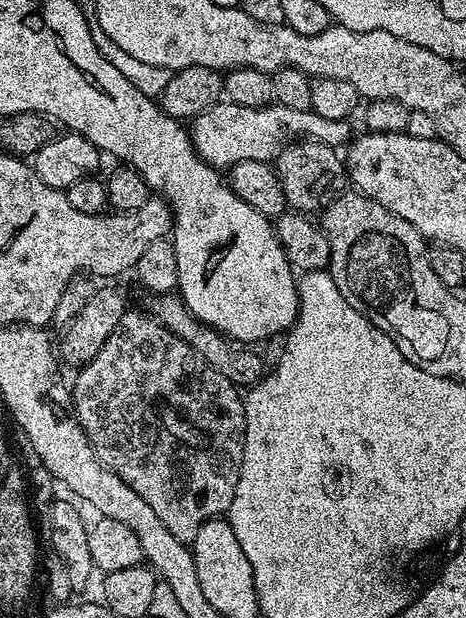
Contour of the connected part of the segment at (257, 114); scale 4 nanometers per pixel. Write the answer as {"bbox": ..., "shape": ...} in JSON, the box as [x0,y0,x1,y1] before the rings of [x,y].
{"bbox":[189,101,352,169],"shape":[[[220,101],[214,103],[205,113],[190,120],[189,134],[195,152],[210,167],[230,169],[241,161],[266,163],[274,160],[288,145],[308,137],[336,149],[342,148],[352,138],[351,125],[346,119],[321,117],[321,113],[316,111],[289,109],[276,102],[265,107],[246,107]]]}

